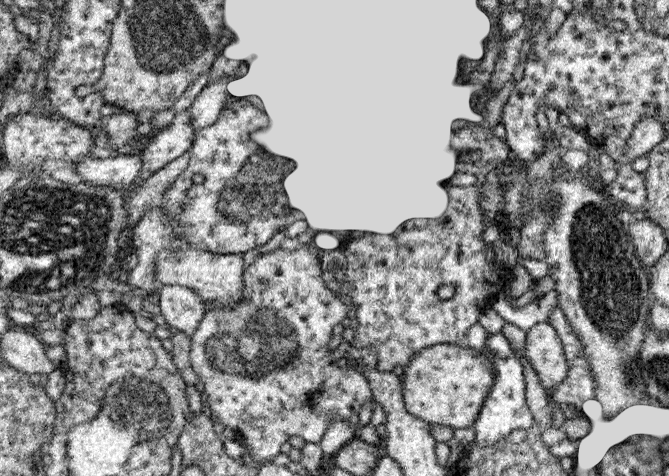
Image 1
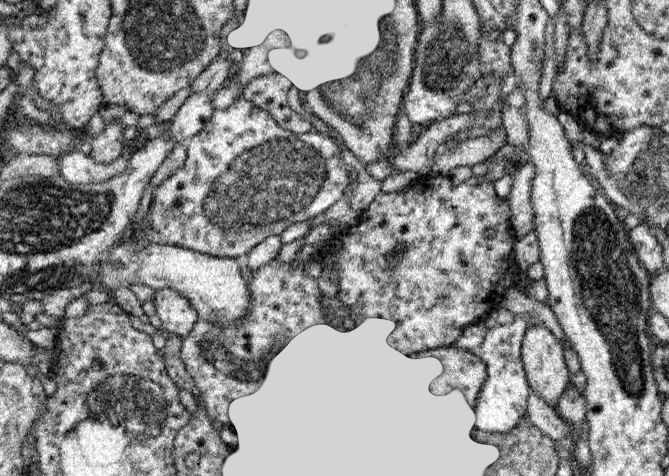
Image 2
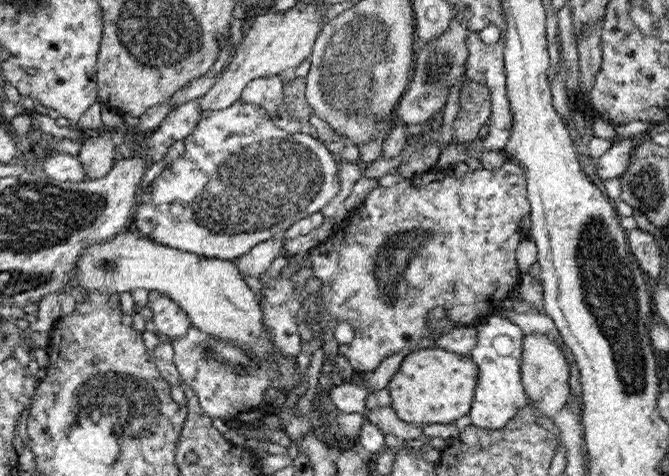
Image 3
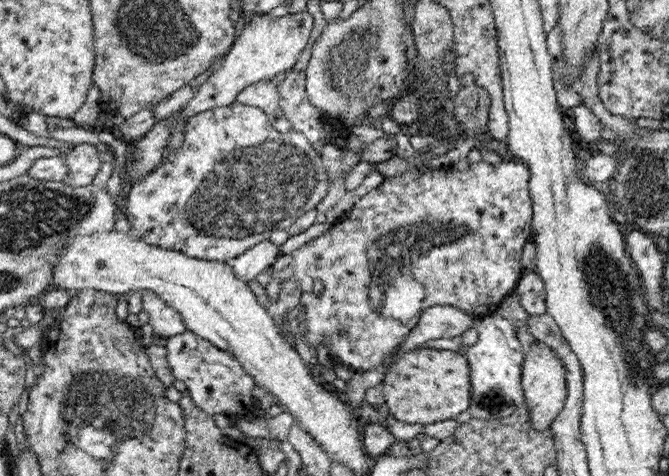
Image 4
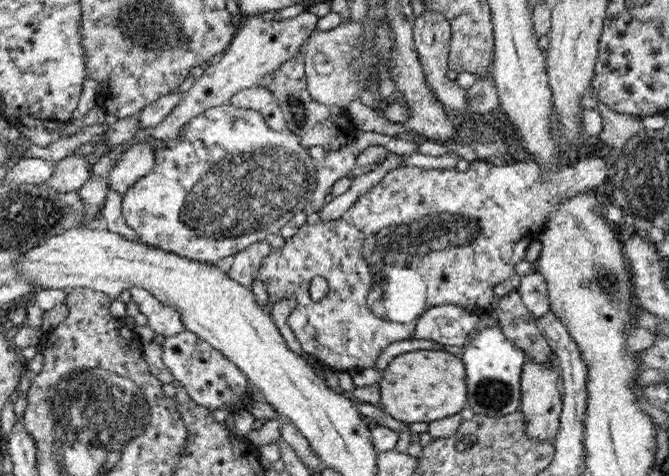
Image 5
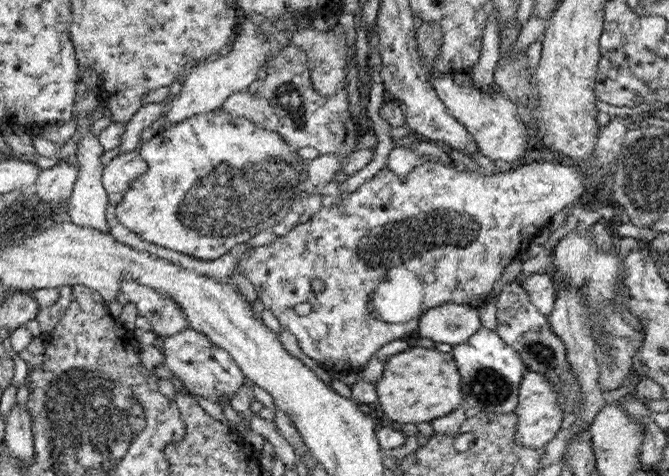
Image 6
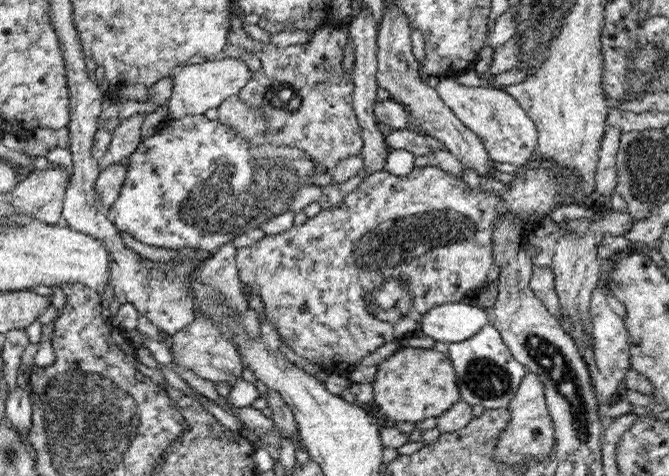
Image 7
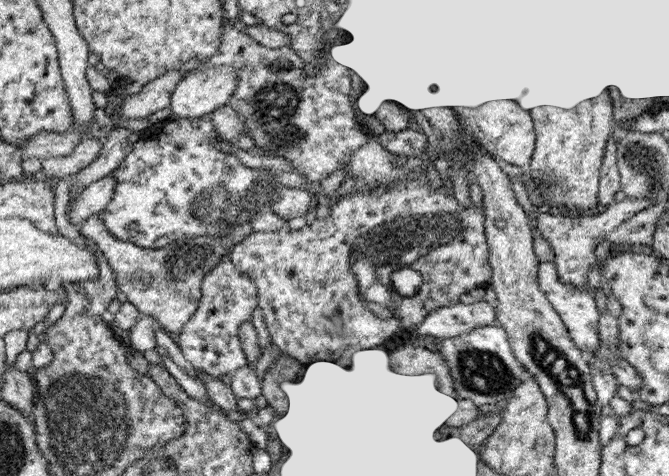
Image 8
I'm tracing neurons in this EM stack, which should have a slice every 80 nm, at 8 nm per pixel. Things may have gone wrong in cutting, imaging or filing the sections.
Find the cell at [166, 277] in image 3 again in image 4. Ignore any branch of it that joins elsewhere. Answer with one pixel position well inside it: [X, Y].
[219, 308]

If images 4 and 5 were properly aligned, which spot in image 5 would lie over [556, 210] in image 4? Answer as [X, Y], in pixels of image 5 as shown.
[556, 210]

